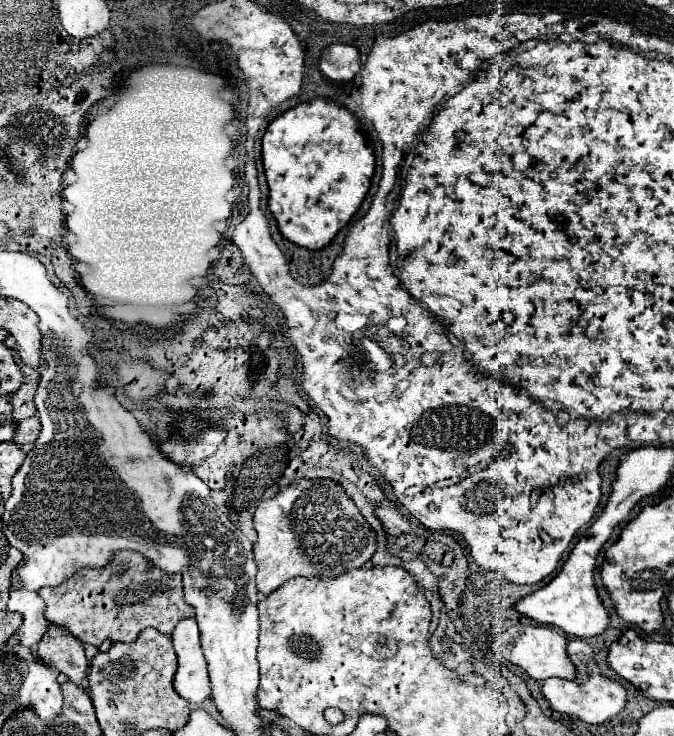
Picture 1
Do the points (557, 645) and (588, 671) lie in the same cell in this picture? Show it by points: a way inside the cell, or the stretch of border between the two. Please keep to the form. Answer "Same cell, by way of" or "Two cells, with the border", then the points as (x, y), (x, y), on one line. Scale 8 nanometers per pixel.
Two cells, with the border (543, 681), (554, 677), (564, 678), (565, 680), (572, 680), (577, 677), (577, 667), (573, 664), (567, 650), (569, 638)

